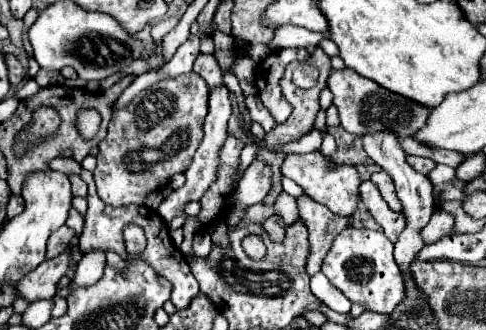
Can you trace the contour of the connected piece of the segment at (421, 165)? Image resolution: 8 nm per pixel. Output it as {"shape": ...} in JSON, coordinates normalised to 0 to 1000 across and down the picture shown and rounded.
{"shape":[[[837,470],[837,494],[842,494],[854,518],[862,518],[862,524],[870,524],[870,530],[879,530],[879,524],[895,506],[895,488],[887,488],[887,482],[879,482],[879,476],[858,476],[858,470]]]}

